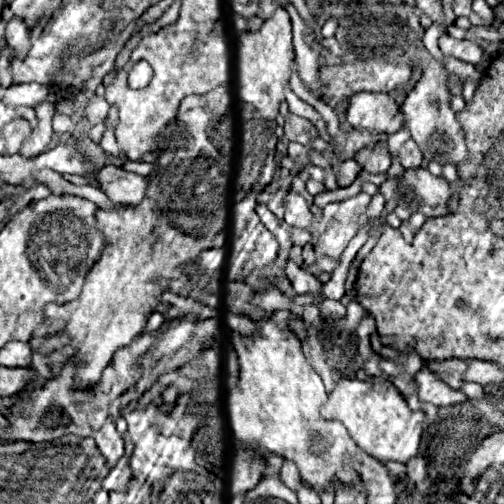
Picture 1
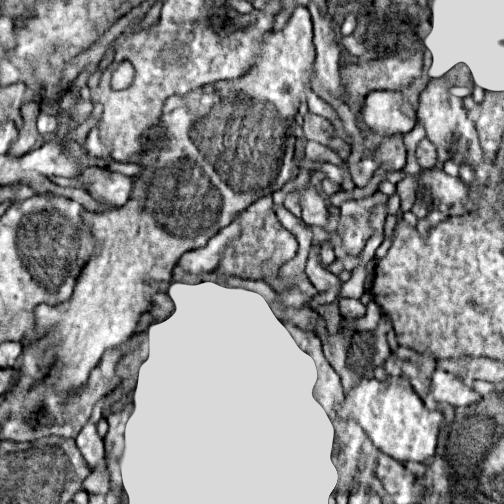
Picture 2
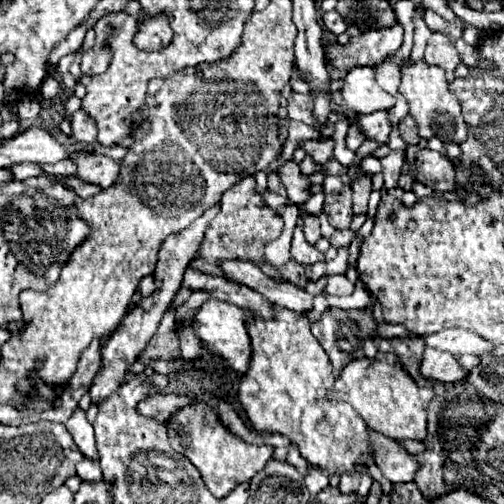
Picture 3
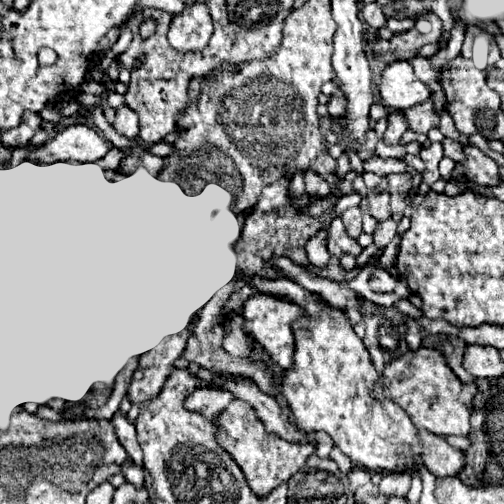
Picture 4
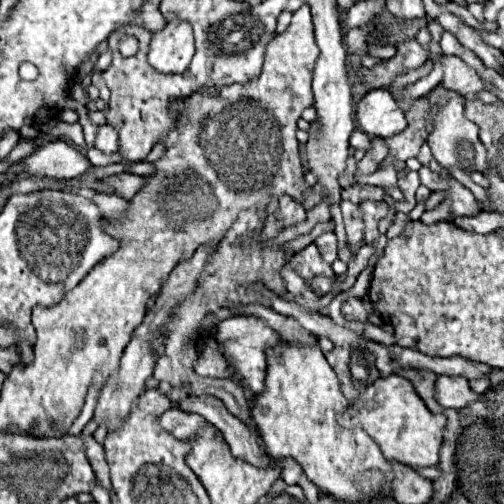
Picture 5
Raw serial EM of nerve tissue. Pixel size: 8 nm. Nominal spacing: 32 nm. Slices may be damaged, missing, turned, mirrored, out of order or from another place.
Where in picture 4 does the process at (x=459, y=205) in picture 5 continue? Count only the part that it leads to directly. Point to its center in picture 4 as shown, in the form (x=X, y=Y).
(x=478, y=167)

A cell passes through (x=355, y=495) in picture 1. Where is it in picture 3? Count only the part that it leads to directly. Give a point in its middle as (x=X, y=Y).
(x=356, y=482)

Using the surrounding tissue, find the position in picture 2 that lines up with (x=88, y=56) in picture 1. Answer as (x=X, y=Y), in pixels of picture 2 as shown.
(x=73, y=57)

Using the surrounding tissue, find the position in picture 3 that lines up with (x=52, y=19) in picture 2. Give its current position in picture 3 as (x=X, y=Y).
(x=31, y=4)

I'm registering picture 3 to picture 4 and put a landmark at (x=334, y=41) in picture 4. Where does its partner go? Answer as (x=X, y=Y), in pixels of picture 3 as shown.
(x=296, y=46)

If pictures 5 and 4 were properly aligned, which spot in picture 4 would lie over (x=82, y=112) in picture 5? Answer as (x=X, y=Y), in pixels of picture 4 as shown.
(x=103, y=94)

